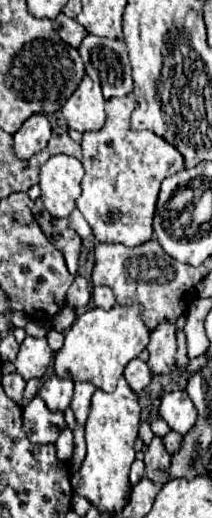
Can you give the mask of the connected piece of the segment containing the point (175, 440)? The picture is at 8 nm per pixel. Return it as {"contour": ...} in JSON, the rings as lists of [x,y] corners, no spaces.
{"contour":[[[171,430],[167,436],[163,436],[163,444],[165,444],[165,448],[167,448],[169,454],[177,452],[179,446],[181,446],[181,434],[177,434],[177,432]]]}

